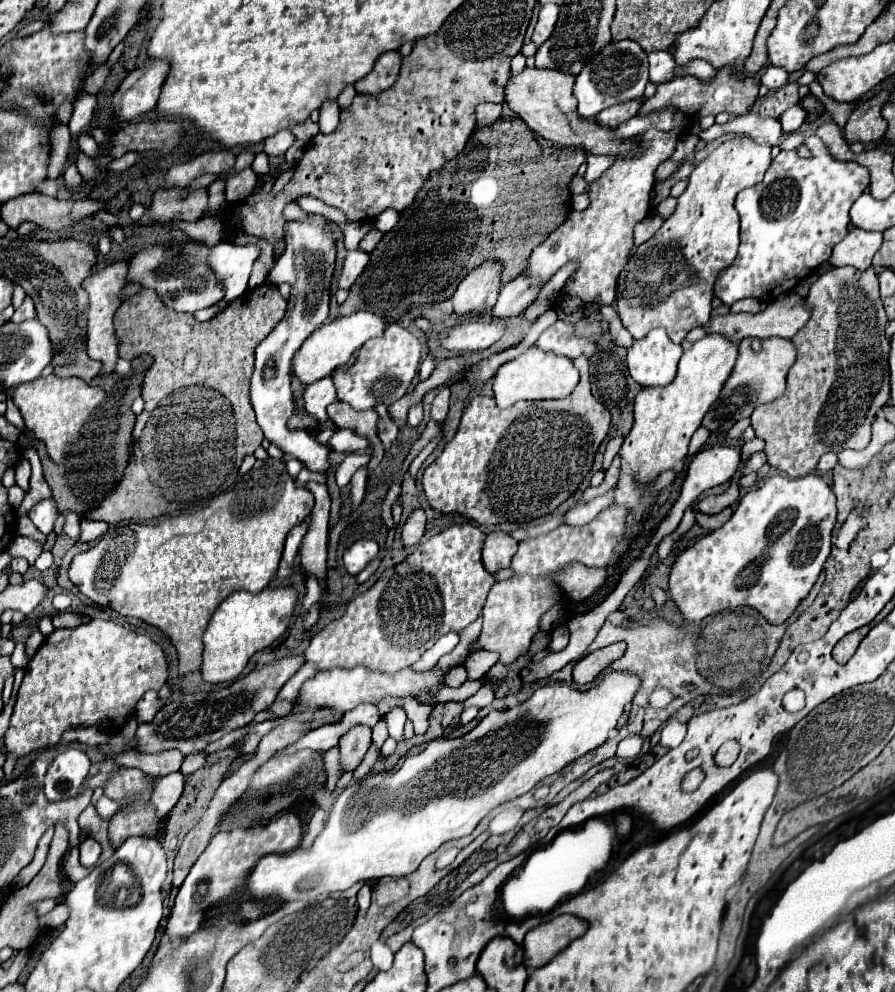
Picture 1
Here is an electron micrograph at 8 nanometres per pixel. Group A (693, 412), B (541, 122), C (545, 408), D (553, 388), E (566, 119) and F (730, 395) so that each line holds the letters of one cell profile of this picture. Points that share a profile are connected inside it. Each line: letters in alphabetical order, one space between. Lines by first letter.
A
B E
C
D
F

